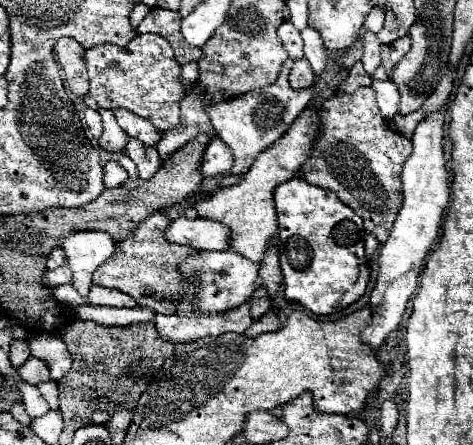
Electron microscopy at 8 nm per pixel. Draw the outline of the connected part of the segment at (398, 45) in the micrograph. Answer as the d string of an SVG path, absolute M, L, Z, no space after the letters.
M408 36L400 38L398 42L392 42L390 44L390 62L392 64L398 64L406 56L408 50L410 50L410 38Z

